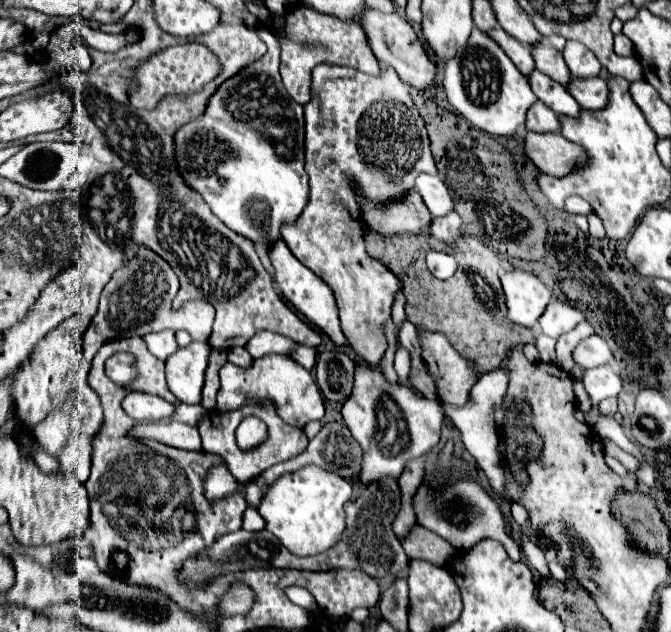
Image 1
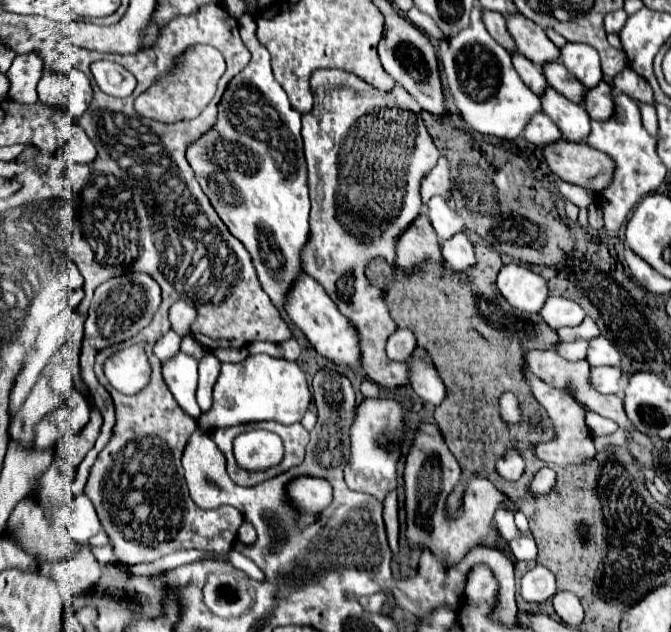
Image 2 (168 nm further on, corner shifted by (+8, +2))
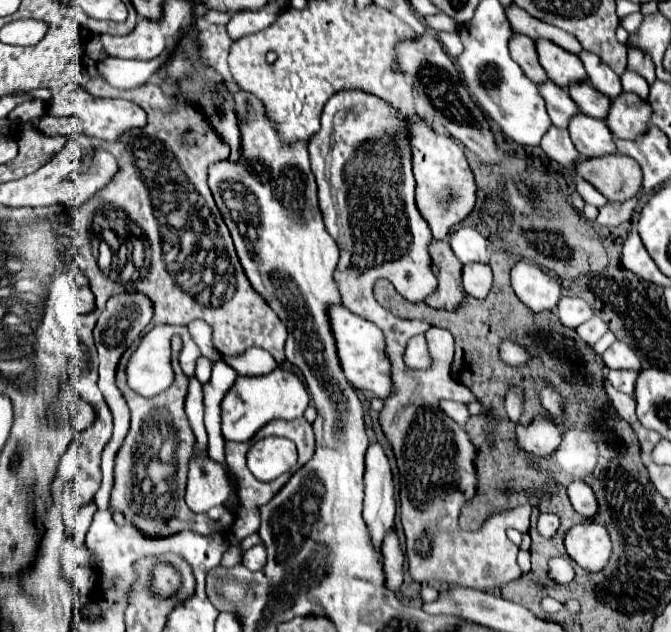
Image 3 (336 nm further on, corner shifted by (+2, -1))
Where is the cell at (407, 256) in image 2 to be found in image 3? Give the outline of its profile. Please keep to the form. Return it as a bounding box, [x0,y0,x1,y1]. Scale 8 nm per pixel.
[427,241,467,311]

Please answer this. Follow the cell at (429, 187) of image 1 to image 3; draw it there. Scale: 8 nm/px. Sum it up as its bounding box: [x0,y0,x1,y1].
[449,227,489,265]

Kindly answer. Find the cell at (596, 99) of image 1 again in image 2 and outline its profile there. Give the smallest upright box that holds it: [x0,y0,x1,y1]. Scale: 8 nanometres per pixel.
[583,82,613,120]

